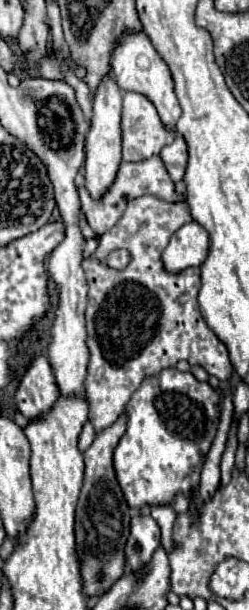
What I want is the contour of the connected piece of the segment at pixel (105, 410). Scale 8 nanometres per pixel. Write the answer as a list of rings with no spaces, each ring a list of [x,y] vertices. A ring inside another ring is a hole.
[[[143,195],[127,205],[115,227],[97,237],[99,251],[83,259],[89,287],[85,319],[91,353],[85,391],[95,431],[109,427],[123,413],[127,399],[145,377],[159,375],[159,371],[175,367],[181,359],[189,365],[201,365],[219,381],[227,381],[233,373],[227,347],[207,327],[199,311],[199,267],[173,275],[161,263],[161,251],[171,235],[189,221],[191,211],[185,201],[169,203],[155,195]],[[115,249],[127,249],[131,255],[131,263],[123,271],[103,267],[103,255]]]

